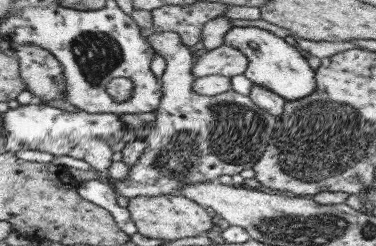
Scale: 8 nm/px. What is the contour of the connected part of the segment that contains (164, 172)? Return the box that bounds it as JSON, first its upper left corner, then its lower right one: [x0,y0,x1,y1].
[113,32,278,198]

